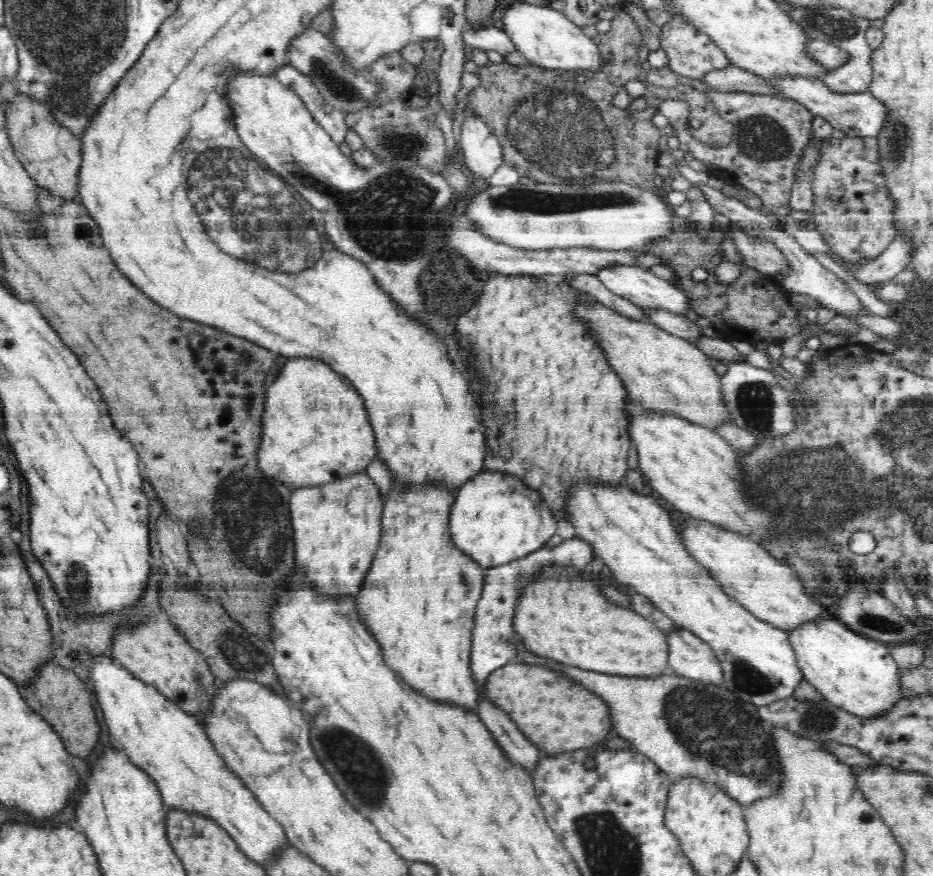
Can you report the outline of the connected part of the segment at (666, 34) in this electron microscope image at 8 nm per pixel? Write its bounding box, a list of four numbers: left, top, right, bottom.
[661,15,731,83]

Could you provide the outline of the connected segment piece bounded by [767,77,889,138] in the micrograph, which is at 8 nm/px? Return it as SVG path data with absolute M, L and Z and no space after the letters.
M786 77L779 80L778 78L768 78L768 81L772 82L773 86L780 91L780 94L784 95L786 99L792 99L800 104L804 105L814 117L820 117L828 124L832 125L832 128L837 128L842 130L850 137L860 137L860 138L872 138L878 137L881 130L885 126L885 121L888 120L889 107L885 103L880 102L870 91L858 92L856 94L836 94L829 90L829 88L824 84L823 80L811 80L810 78L792 78Z

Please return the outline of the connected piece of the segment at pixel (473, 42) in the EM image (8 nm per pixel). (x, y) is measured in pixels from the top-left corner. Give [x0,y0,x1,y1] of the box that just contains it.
[462,26,518,55]

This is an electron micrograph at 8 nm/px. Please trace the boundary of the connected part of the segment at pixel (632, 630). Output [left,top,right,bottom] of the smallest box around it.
[512,566,669,676]

